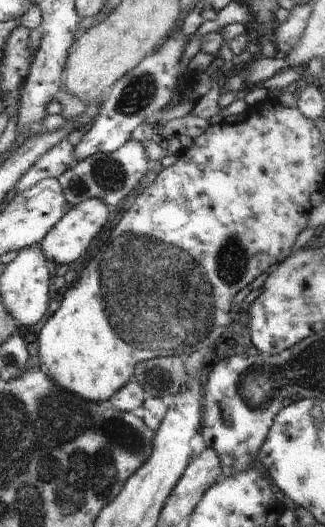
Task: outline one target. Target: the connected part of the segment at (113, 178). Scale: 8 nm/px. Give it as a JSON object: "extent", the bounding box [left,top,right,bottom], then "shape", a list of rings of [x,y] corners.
{"extent":[57,139,151,209],"shape":[[[130,139],[114,152],[92,154],[63,172],[57,179],[60,181],[68,208],[78,206],[84,200],[97,198],[113,209],[122,198],[132,195],[139,186],[139,179],[148,172],[148,162],[151,161],[144,147],[144,141]]]}

